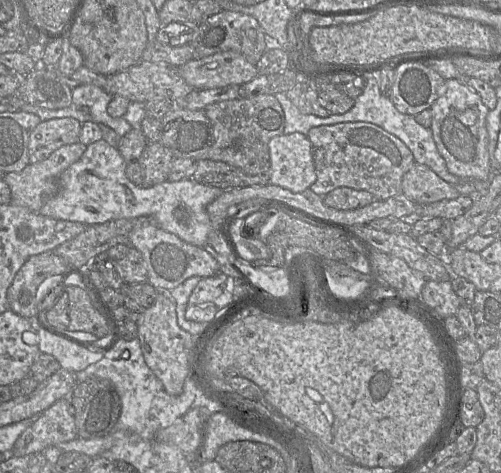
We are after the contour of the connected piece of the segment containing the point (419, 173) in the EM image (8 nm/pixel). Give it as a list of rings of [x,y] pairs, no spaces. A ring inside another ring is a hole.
[[[416,163],[404,174],[402,193],[418,205],[426,205],[441,200],[452,200],[461,194],[456,187],[424,164]]]

